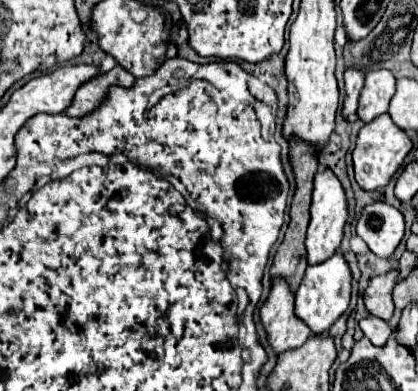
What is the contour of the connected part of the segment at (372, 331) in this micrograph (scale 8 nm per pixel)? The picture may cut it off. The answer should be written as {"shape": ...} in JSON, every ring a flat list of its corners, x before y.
{"shape":[[374,316,362,318,362,320,360,320,360,328,362,328,364,336,366,336,374,346,382,346,382,344,386,344,386,340,388,340,390,334,392,334,388,322,378,320,378,318,374,318]]}

